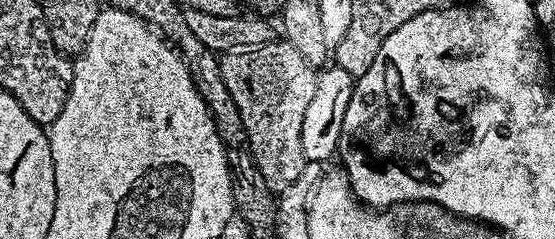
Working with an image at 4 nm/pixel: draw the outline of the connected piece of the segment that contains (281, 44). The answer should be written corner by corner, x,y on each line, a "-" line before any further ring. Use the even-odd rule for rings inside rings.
284,38
248,50
226,52
220,57
220,62
227,94
231,94
231,98
235,98
235,106
239,106
249,139
249,152
259,166
259,174
263,174
263,182
267,182
275,194
286,192
295,178
303,174
307,163
303,154
303,114
307,114
307,106
311,106
311,98
315,98
318,73
303,59
303,54
299,54
299,50
295,50
295,46
291,46

